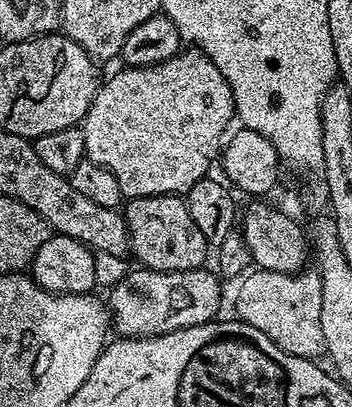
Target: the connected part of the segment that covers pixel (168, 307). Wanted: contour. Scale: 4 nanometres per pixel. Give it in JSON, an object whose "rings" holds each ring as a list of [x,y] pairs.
{"rings":[[[131,270],[114,287],[109,288],[108,315],[115,336],[141,339],[151,335],[167,335],[189,327],[211,322],[222,303],[219,276],[213,270],[148,271]]]}

